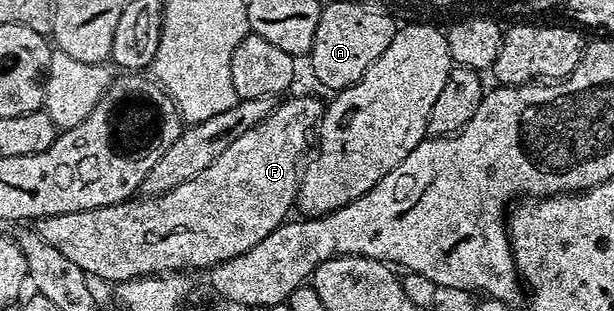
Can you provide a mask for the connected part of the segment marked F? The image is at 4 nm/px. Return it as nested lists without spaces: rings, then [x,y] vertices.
[[[290,96],[280,99],[276,103],[275,109],[265,119],[257,122],[257,126],[253,126],[253,130],[245,130],[245,134],[241,134],[241,138],[235,139],[210,166],[205,166],[205,170],[201,170],[201,174],[197,174],[197,178],[189,178],[189,182],[181,182],[181,186],[177,186],[160,196],[132,198],[123,201],[121,204],[101,206],[93,210],[81,210],[73,214],[44,216],[37,224],[40,238],[44,239],[50,246],[56,247],[61,254],[65,254],[65,257],[69,258],[74,265],[79,266],[88,277],[95,280],[96,278],[99,280],[115,280],[114,282],[136,280],[142,276],[161,276],[164,272],[185,272],[212,268],[214,264],[223,264],[229,258],[237,258],[241,254],[245,254],[245,250],[253,250],[253,246],[257,246],[257,242],[261,242],[261,238],[269,238],[269,234],[273,234],[273,230],[277,230],[279,225],[288,219],[289,213],[287,211],[296,207],[301,165],[305,160],[303,151],[307,148],[307,139],[310,136],[312,139],[319,119],[323,116],[324,101],[319,101],[315,96]]]

